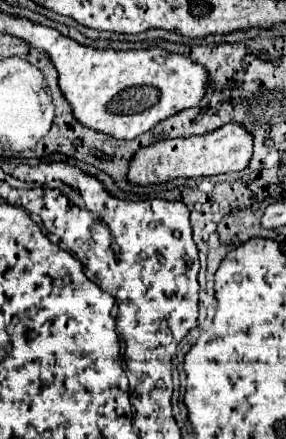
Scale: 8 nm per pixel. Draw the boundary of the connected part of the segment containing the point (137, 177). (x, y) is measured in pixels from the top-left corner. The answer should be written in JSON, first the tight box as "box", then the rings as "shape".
{"box":[126,125,252,185],"shape":[[[224,125],[212,133],[188,139],[164,139],[138,149],[126,171],[132,185],[160,185],[178,177],[208,177],[220,173],[242,171],[252,157],[252,135],[240,125]]]}

